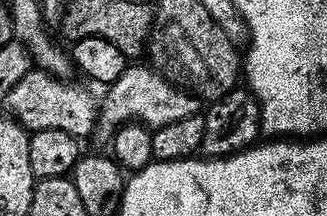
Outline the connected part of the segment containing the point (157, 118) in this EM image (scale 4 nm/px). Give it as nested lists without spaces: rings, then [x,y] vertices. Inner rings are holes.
[[[144,62],[129,63],[128,68],[122,70],[118,82],[107,85],[105,92],[108,93],[105,94],[104,100],[102,96],[98,104],[95,139],[111,141],[123,124],[135,122],[155,130],[162,126],[170,126],[170,122],[179,122],[182,118],[195,116],[201,111],[201,101],[193,96],[187,87],[169,80],[155,67],[140,63]]]

